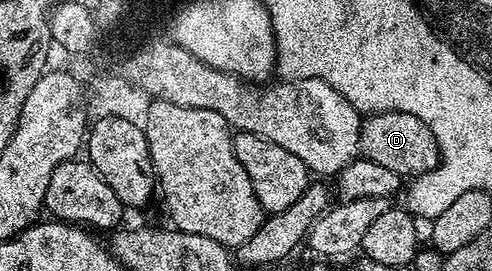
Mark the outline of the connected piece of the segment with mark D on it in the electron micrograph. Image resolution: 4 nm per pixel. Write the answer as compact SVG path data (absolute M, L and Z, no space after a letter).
M374 112L365 115L360 121L360 156L370 162L378 162L378 166L386 166L389 170L394 170L402 178L415 178L424 172L434 170L440 163L440 151L426 122L422 118L414 118L414 114L405 112Z

